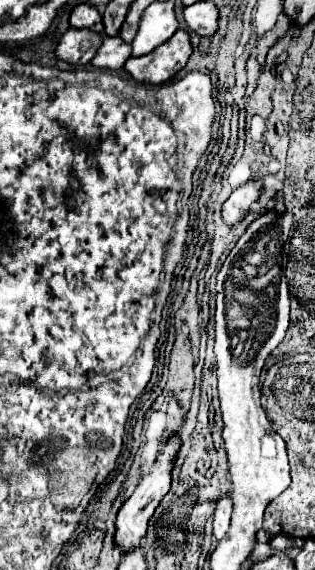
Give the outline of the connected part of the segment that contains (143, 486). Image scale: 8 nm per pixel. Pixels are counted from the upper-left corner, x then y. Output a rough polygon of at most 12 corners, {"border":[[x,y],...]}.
{"border":[[172,437],[150,473],[122,503],[114,545],[142,545],[148,521],[170,489],[180,445]]}

